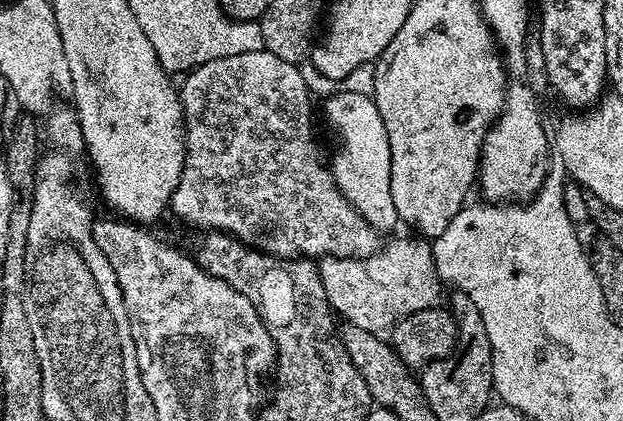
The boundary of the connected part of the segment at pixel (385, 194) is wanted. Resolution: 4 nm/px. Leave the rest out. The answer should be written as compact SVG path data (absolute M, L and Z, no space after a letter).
M341 89L335 91L335 95L326 99L326 123L338 138L338 148L334 151L334 160L329 160L329 169L340 193L356 208L360 217L364 217L364 221L368 221L368 225L372 225L379 233L386 233L394 226L399 226L400 220L396 205L392 202L392 149L388 145L388 129L384 129L384 117L380 117L380 109L376 109L371 96L348 93Z

